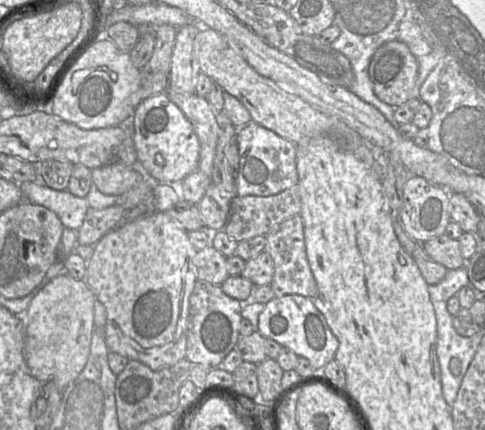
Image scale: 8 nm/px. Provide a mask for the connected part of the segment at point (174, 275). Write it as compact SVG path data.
M159 211L150 217L121 223L94 245L85 282L106 309L105 343L109 351L140 361L154 371L186 358L189 302L198 281L194 265L197 252L188 232Z

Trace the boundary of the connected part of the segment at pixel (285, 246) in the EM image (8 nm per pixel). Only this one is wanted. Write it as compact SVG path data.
M295 215L283 221L265 237L264 251L271 256L274 263L275 272L270 286L275 293L275 297L297 294L314 298L317 295L317 284L307 259L301 216Z

